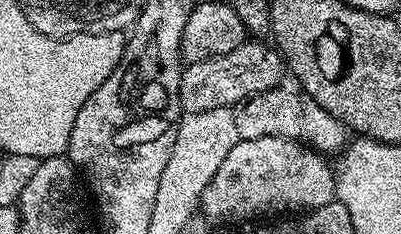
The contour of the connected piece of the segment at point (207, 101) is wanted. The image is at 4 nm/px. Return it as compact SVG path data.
M245 41L233 49L233 53L218 55L209 61L186 64L179 86L180 108L189 114L222 107L234 108L244 99L252 99L254 95L280 86L282 79L279 78L285 75L285 64L278 50L268 47L262 47L259 41Z

